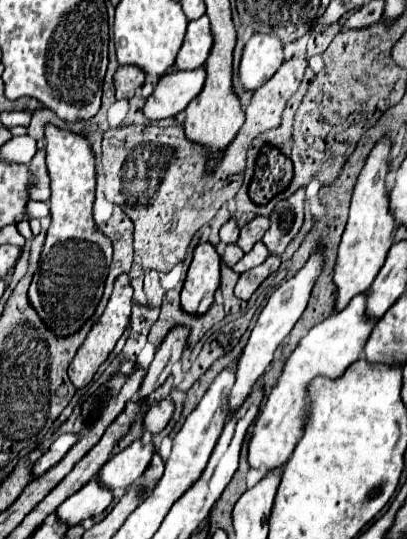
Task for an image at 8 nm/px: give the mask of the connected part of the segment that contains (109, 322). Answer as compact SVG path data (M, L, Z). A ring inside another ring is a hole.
M123 273L123 275L119 275L119 277L115 279L115 287L113 287L111 299L109 299L109 303L107 303L103 315L101 315L99 321L91 327L87 339L85 339L83 345L77 349L77 353L75 353L75 357L73 357L71 365L69 365L69 379L71 379L71 383L73 383L77 389L85 387L85 385L93 379L93 375L95 375L97 369L99 369L99 365L109 357L109 353L113 351L117 339L123 335L125 327L129 325L131 297L133 297L133 287L131 287L131 283L129 283L129 273Z

